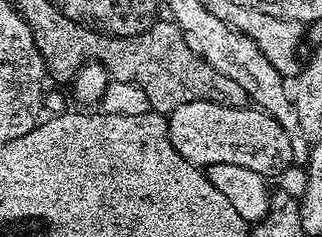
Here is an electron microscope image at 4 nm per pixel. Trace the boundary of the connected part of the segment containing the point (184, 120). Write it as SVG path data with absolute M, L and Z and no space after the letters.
M182 100L182 104L174 104L162 118L166 128L166 136L170 148L182 156L194 168L210 172L214 168L246 168L249 172L258 172L258 176L269 180L275 179L275 174L280 174L292 161L291 148L286 133L274 116L256 105L241 100L234 104L218 104L214 100Z

